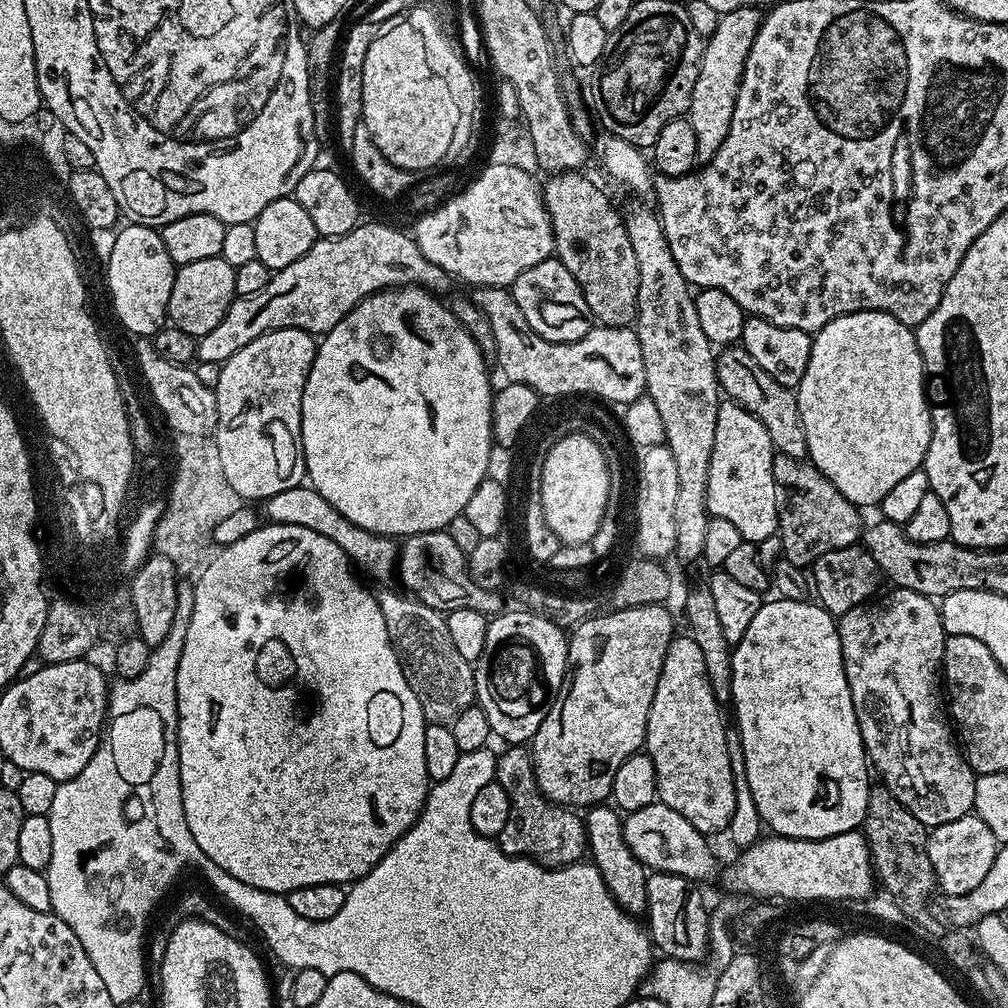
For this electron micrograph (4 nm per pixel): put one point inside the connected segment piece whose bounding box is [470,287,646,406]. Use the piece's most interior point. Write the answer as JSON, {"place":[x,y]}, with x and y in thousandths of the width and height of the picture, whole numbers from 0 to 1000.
{"place":[602,359]}

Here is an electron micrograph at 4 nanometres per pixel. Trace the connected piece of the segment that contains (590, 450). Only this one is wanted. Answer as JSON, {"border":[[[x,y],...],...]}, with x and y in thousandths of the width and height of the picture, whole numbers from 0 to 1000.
{"border":[[[567,430],[563,434],[551,438],[537,461],[537,498],[542,519],[556,535],[557,541],[585,538],[599,513],[602,492],[605,490],[605,470],[602,456],[593,438],[586,438],[576,430]]]}

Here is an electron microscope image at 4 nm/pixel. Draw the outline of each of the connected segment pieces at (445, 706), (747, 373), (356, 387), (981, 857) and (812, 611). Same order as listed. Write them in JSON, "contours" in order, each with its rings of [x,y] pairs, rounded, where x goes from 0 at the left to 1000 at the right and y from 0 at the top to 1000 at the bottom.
{"contours":[[[[397,587],[372,588],[379,613],[383,613],[383,629],[387,629],[387,637],[393,652],[397,654],[403,677],[407,677],[419,700],[422,715],[427,718],[444,718],[451,710],[458,708],[458,704],[469,701],[472,693],[469,656],[454,649],[446,633],[446,625],[442,625],[441,608]]],[[[722,343],[715,349],[718,350],[713,350],[710,359],[710,377],[714,380],[715,390],[725,400],[735,401],[740,407],[744,407],[744,411],[748,411],[752,415],[752,419],[756,419],[756,423],[760,423],[760,431],[764,431],[766,443],[773,451],[783,452],[789,456],[799,455],[802,443],[798,438],[798,424],[796,423],[796,415],[792,411],[789,388],[776,383],[776,379],[768,379],[768,375],[764,375],[764,371],[760,371],[760,367],[756,367],[756,363],[752,363],[752,359],[748,359],[748,355],[744,355],[744,351],[737,343]]],[[[402,284],[399,286],[384,286],[381,290],[372,290],[359,300],[355,300],[355,304],[351,304],[351,308],[347,308],[347,312],[343,312],[343,315],[339,315],[339,319],[335,319],[335,323],[331,323],[331,327],[320,330],[319,336],[313,342],[313,354],[308,363],[308,371],[304,375],[304,383],[300,387],[300,423],[298,424],[298,438],[300,438],[300,446],[302,447],[302,467],[305,475],[308,477],[309,483],[313,484],[315,490],[319,490],[319,494],[323,494],[323,498],[327,498],[327,502],[331,502],[331,506],[335,506],[335,510],[342,512],[346,518],[354,520],[356,524],[374,528],[377,532],[400,534],[410,532],[416,528],[435,528],[443,525],[447,516],[458,511],[462,498],[466,498],[467,492],[470,491],[470,486],[474,486],[479,464],[489,459],[488,394],[490,392],[490,381],[484,378],[484,365],[480,362],[482,353],[477,349],[475,342],[472,341],[471,335],[463,329],[458,319],[447,310],[445,303],[441,301],[440,298],[439,300],[437,298],[439,297],[434,296],[430,291],[425,290],[421,286]]],[[[967,808],[946,812],[946,815],[924,822],[920,826],[920,844],[932,884],[938,889],[949,889],[966,883],[966,879],[970,879],[970,875],[982,867],[989,840],[990,835],[982,819],[978,819],[978,815],[974,815],[974,812]]],[[[766,593],[766,596],[755,598],[752,609],[744,617],[740,629],[726,644],[726,696],[725,705],[730,705],[730,722],[734,725],[734,746],[738,749],[736,763],[740,776],[744,778],[748,799],[757,816],[772,829],[783,829],[789,833],[818,833],[827,827],[848,825],[854,820],[860,802],[861,766],[863,755],[857,745],[855,728],[851,720],[851,712],[847,708],[847,696],[843,692],[843,681],[837,668],[837,654],[835,653],[835,637],[830,612],[820,607],[813,597],[805,594],[796,597]]]]}

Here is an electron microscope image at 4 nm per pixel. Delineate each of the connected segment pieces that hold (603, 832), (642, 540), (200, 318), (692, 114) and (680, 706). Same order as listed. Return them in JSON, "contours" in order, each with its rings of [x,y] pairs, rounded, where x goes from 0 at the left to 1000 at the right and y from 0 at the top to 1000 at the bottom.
{"contours":[[[[588,800],[582,803],[578,814],[583,828],[582,844],[585,846],[586,856],[597,867],[597,875],[601,875],[609,895],[613,895],[615,902],[625,909],[634,910],[641,906],[641,879],[645,865],[637,855],[633,855],[633,851],[629,851],[625,839],[621,839],[616,807],[607,800]]],[[[660,439],[645,442],[634,449],[635,461],[631,464],[631,472],[635,477],[631,480],[631,540],[636,553],[644,556],[658,557],[658,552],[666,553],[671,547],[669,534],[669,497],[673,491],[673,465],[669,462],[669,450],[665,450]]],[[[218,253],[178,263],[173,276],[173,288],[169,288],[167,317],[177,327],[195,335],[208,331],[208,327],[220,319],[224,308],[235,295],[232,288],[233,271],[234,267]]],[[[753,7],[724,10],[715,15],[712,26],[708,26],[708,34],[699,39],[692,81],[688,81],[688,93],[685,93],[685,105],[681,112],[685,125],[688,125],[688,137],[692,137],[691,164],[702,163],[704,157],[712,153],[712,145],[720,141],[720,133],[724,133],[724,117],[728,117],[732,85],[736,81],[740,58],[744,54],[744,46],[748,46],[755,19]]],[[[672,630],[661,645],[657,669],[649,685],[649,696],[645,696],[639,742],[649,756],[654,797],[665,800],[665,804],[673,804],[673,808],[677,808],[677,812],[681,812],[685,819],[699,827],[717,826],[725,815],[729,802],[728,758],[722,747],[722,726],[718,723],[718,710],[714,706],[717,706],[716,700],[708,692],[708,685],[704,681],[700,657],[696,653],[692,637],[688,637],[686,630]]]]}

